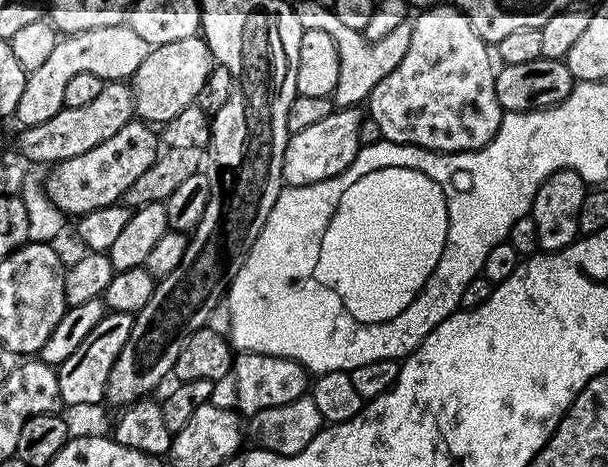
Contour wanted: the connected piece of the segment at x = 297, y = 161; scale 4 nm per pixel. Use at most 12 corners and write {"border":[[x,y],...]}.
{"border":[[335,109],[290,134],[284,186],[348,169],[365,117]]}

